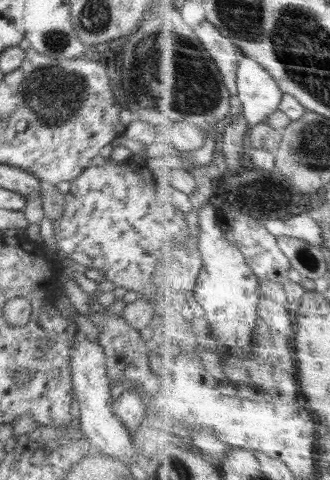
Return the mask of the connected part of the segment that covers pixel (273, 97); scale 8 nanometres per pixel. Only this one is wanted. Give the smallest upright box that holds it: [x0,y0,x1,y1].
[238,56,286,127]

